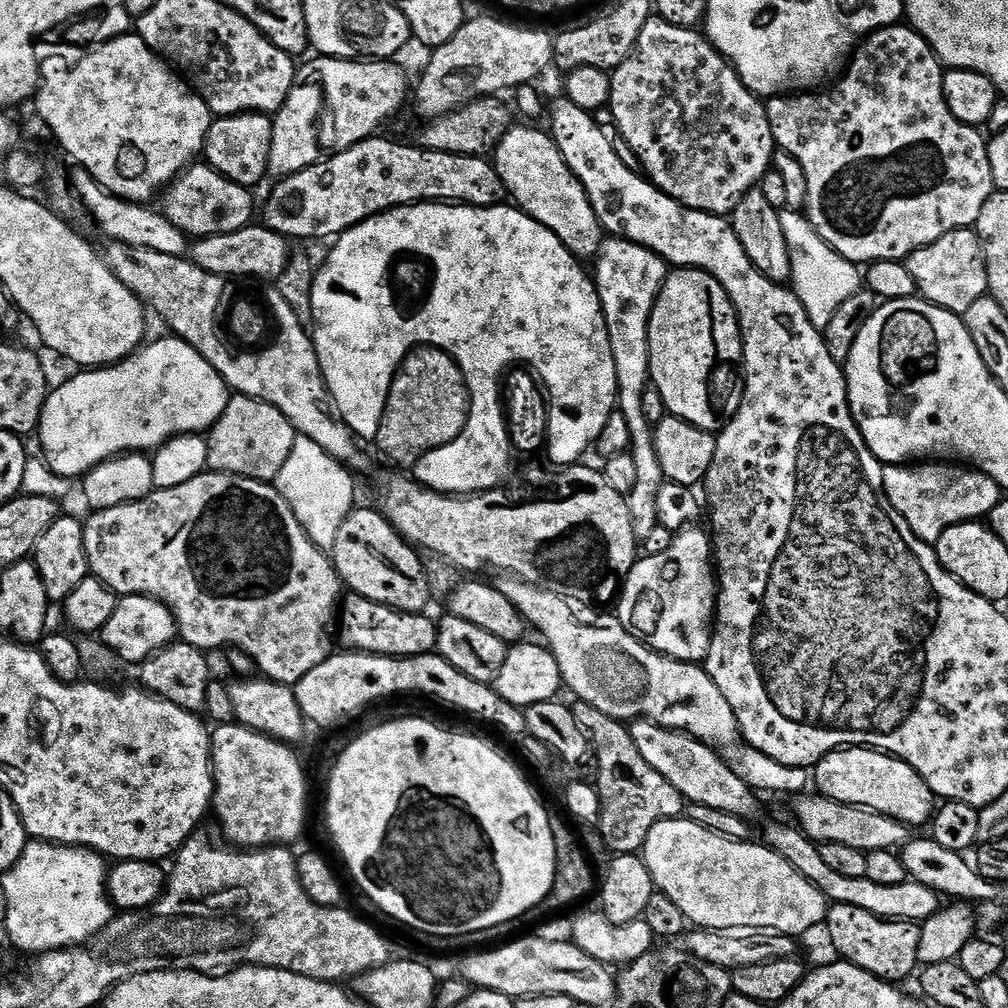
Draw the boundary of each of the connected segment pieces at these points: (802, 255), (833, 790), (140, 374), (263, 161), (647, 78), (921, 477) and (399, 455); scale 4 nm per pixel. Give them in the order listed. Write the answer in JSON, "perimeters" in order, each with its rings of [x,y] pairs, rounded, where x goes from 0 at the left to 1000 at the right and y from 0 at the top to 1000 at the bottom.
{"perimeters":[[[[778,208],[774,210],[774,216],[786,261],[784,285],[796,300],[806,322],[816,327],[819,323],[823,323],[823,315],[827,315],[831,304],[835,304],[835,300],[839,300],[839,296],[854,289],[854,267],[839,256],[835,256],[835,252],[828,250],[812,233],[810,225],[802,219],[801,213],[797,209]]],[[[906,762],[902,766],[808,766],[808,778],[813,781],[813,789],[823,794],[874,806],[902,819],[920,818],[931,801],[930,790]]],[[[164,333],[137,345],[119,360],[79,371],[49,390],[38,434],[43,455],[56,470],[73,476],[105,456],[128,448],[149,448],[176,432],[207,428],[221,413],[228,386],[214,365],[179,334]]],[[[262,113],[220,115],[211,118],[206,135],[202,138],[201,158],[226,179],[247,188],[263,174],[267,174],[266,158],[270,148],[270,119]]],[[[644,18],[641,26],[637,26],[637,34],[633,34],[633,42],[629,50],[607,72],[607,119],[611,122],[610,130],[620,138],[635,159],[638,174],[646,179],[651,186],[656,187],[665,196],[672,198],[683,206],[693,210],[704,210],[708,214],[721,215],[734,200],[734,195],[741,192],[753,184],[768,163],[768,156],[772,150],[770,139],[766,135],[766,126],[762,116],[762,108],[759,100],[745,91],[736,81],[736,77],[729,67],[711,52],[710,48],[702,41],[701,35],[685,28],[674,28],[672,24],[666,24],[654,18]]],[[[913,458],[908,462],[882,460],[875,470],[875,478],[883,502],[887,502],[887,506],[891,506],[891,510],[895,510],[895,514],[899,514],[903,526],[907,526],[907,530],[912,536],[924,541],[928,541],[929,535],[942,522],[968,518],[979,513],[980,509],[984,508],[986,502],[990,502],[994,495],[994,485],[991,480],[986,478],[986,474],[982,474],[967,463],[949,462],[944,458]]],[[[412,345],[406,349],[405,354],[397,361],[397,366],[388,374],[387,380],[383,385],[383,392],[379,397],[379,404],[377,407],[377,422],[373,428],[373,436],[371,438],[372,443],[377,443],[377,448],[385,456],[390,456],[397,464],[405,464],[405,466],[412,465],[413,459],[416,458],[423,450],[427,450],[431,446],[435,446],[438,442],[442,442],[446,438],[450,438],[450,435],[454,435],[454,431],[458,431],[458,427],[464,422],[464,407],[467,397],[464,391],[464,375],[460,372],[460,368],[456,365],[455,357],[448,354],[447,349],[420,349],[417,345]]]]}

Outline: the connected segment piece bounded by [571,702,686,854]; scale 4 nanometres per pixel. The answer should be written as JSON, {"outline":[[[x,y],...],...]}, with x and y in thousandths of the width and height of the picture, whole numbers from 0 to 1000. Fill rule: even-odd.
{"outline":[[[568,697],[566,704],[571,715],[575,717],[576,724],[583,727],[585,731],[585,738],[589,743],[589,754],[591,750],[589,781],[595,788],[595,812],[593,814],[595,829],[607,847],[634,846],[639,840],[643,824],[649,818],[658,813],[670,813],[680,805],[679,790],[673,788],[673,784],[669,784],[669,780],[665,780],[665,776],[661,776],[661,772],[657,772],[657,768],[653,768],[653,764],[649,764],[649,760],[643,759],[641,752],[637,752],[637,748],[633,748],[633,740],[629,740],[626,725],[616,715],[597,708],[597,704],[589,704],[589,700],[584,698]]]}

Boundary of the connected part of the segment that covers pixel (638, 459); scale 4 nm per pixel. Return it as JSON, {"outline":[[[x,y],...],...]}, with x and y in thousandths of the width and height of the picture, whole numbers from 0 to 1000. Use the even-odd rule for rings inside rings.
{"outline":[[[614,236],[600,237],[595,243],[595,253],[590,255],[590,262],[589,281],[601,315],[605,347],[609,351],[613,407],[618,410],[621,422],[624,423],[625,451],[629,454],[629,462],[633,462],[633,478],[626,492],[622,493],[622,497],[629,514],[631,531],[638,534],[653,522],[651,492],[661,479],[659,467],[651,449],[649,425],[643,419],[638,407],[638,391],[645,382],[643,320],[665,266],[656,254],[649,252],[641,244]]]}

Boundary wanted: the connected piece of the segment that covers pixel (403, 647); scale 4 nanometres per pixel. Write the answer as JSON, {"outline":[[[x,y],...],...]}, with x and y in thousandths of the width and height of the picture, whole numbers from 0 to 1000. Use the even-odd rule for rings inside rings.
{"outline":[[[349,589],[340,596],[335,621],[336,617],[335,635],[342,639],[342,644],[350,647],[361,647],[366,651],[423,651],[433,647],[434,616],[428,615],[425,609],[396,607]]]}

